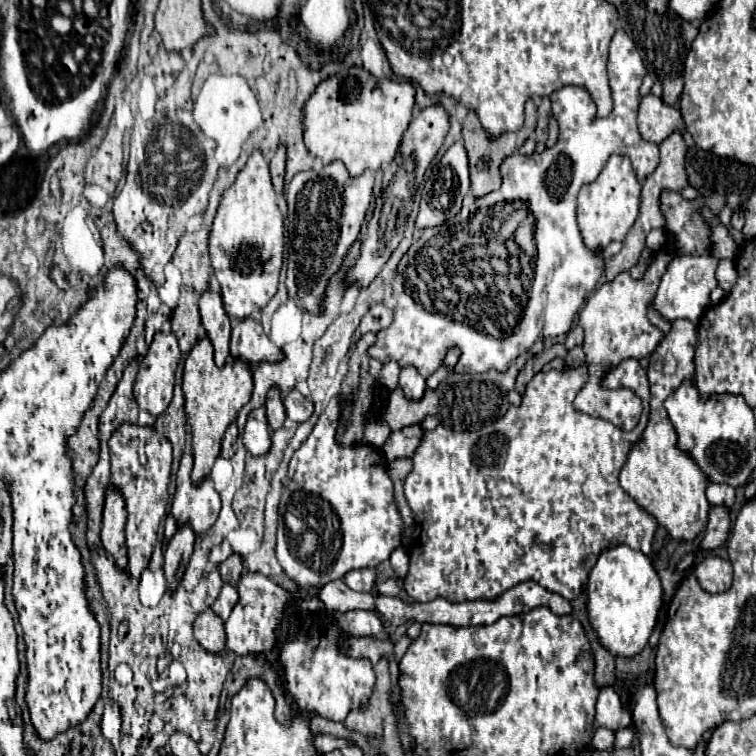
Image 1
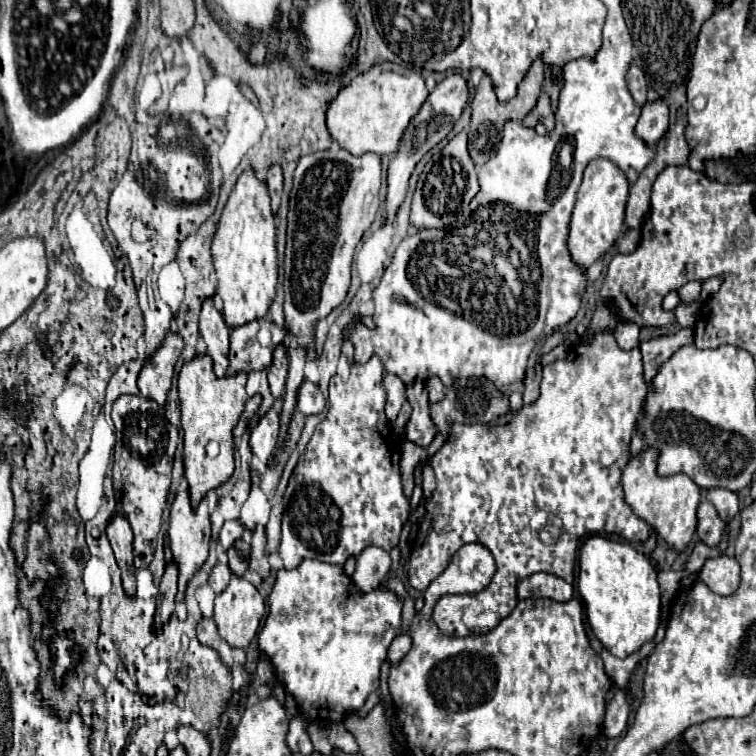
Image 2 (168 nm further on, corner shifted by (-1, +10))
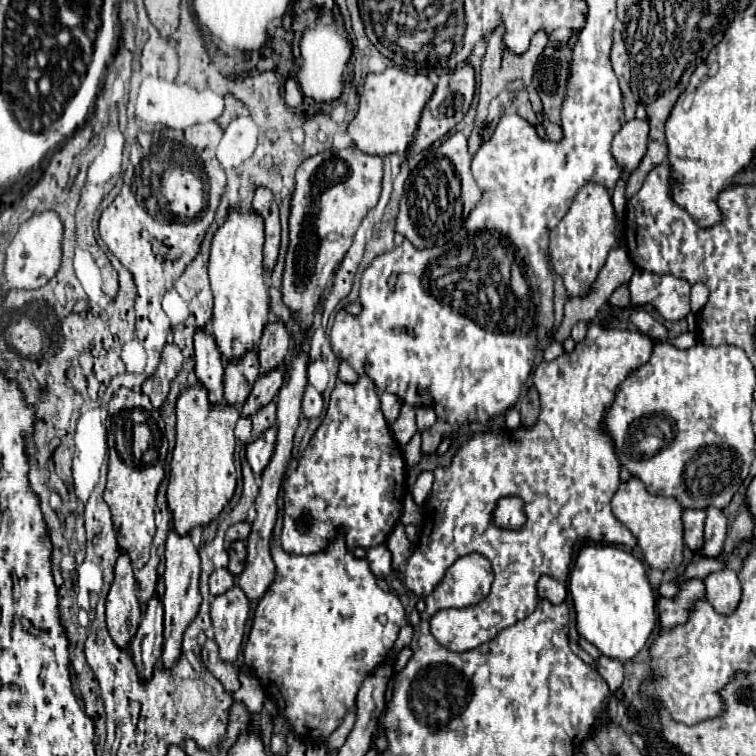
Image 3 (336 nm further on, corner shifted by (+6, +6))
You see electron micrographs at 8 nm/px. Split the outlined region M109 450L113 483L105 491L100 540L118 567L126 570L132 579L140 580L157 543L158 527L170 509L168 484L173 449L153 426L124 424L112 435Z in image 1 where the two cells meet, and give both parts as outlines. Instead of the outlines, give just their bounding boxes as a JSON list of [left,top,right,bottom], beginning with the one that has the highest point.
[[109,424,173,580],[100,484,128,570]]

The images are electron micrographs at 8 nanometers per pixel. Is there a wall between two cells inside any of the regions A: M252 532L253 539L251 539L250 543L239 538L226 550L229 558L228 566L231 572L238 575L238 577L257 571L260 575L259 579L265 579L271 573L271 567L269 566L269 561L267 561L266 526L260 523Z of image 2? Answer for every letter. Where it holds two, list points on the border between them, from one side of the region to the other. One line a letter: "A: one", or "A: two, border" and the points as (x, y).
A: two, border (250, 543), (247, 568), (249, 572)

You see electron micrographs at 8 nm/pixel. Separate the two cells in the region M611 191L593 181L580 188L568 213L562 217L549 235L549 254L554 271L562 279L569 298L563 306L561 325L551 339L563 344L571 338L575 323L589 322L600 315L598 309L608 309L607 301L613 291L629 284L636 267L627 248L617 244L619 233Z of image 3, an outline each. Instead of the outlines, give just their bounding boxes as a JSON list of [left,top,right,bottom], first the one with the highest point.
[[549,181,619,297],[551,248,636,344]]

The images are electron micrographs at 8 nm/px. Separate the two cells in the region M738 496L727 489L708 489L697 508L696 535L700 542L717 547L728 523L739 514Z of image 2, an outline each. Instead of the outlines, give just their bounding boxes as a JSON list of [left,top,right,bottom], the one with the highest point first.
[[704,489,740,525],[696,498,727,547]]

